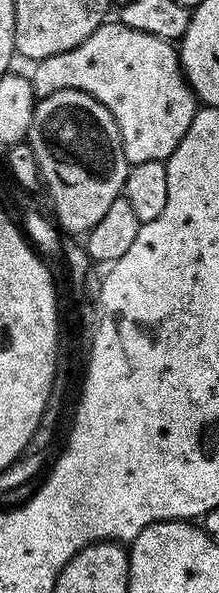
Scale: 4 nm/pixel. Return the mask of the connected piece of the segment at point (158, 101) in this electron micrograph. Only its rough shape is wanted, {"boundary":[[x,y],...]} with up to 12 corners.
{"boundary":[[114,21],[37,62],[108,107],[130,165],[166,161],[200,102],[171,42]]}

